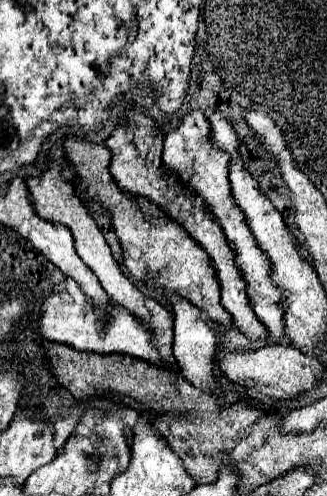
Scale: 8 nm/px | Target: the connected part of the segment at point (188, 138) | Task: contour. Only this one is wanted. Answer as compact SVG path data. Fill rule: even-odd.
M199 109L189 111L189 115L179 119L179 123L173 131L165 133L163 165L169 171L173 171L183 181L183 185L193 189L195 195L203 199L207 213L213 215L213 219L217 223L221 223L227 243L235 251L235 265L241 271L243 281L247 283L247 295L249 295L249 305L251 305L253 313L257 315L257 319L261 323L265 323L267 331L273 337L281 337L283 335L283 313L279 307L281 295L277 293L279 289L269 281L269 261L267 261L265 253L261 253L261 249L257 249L257 243L255 243L253 235L249 233L249 227L245 225L241 211L237 211L237 205L233 203L233 199L229 195L231 193L229 179L227 179L229 157L209 145L207 133L209 133L209 123L207 123L203 111L199 111Z

